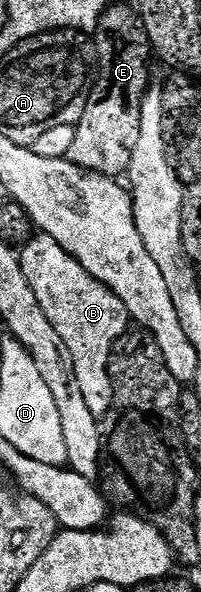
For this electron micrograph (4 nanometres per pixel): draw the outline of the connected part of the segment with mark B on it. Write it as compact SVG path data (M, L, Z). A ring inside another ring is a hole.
M31 235L21 245L20 259L24 278L28 278L28 286L32 286L40 310L48 314L48 322L56 326L56 334L64 338L64 346L68 346L68 354L72 354L76 382L80 382L88 410L92 410L94 416L105 418L114 401L114 388L110 385L110 351L132 324L124 302L116 298L111 288L92 279L88 270L68 255L56 238Z

